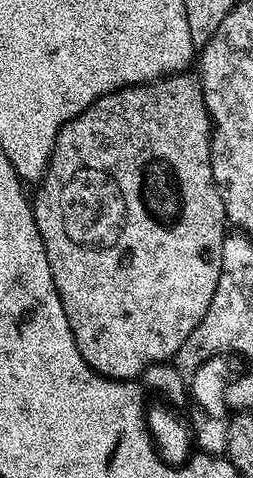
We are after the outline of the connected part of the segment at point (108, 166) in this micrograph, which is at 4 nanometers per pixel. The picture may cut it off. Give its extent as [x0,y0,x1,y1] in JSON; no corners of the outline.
[32,74,228,380]

